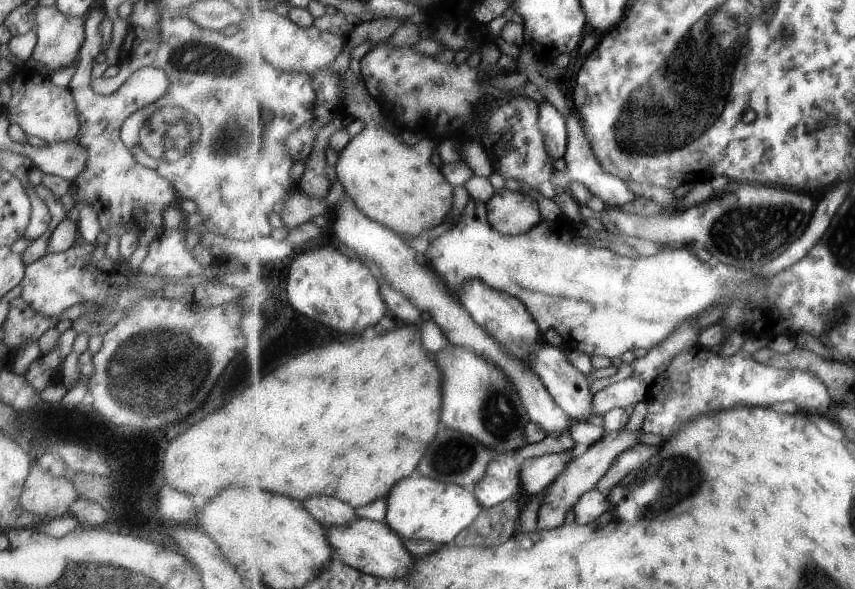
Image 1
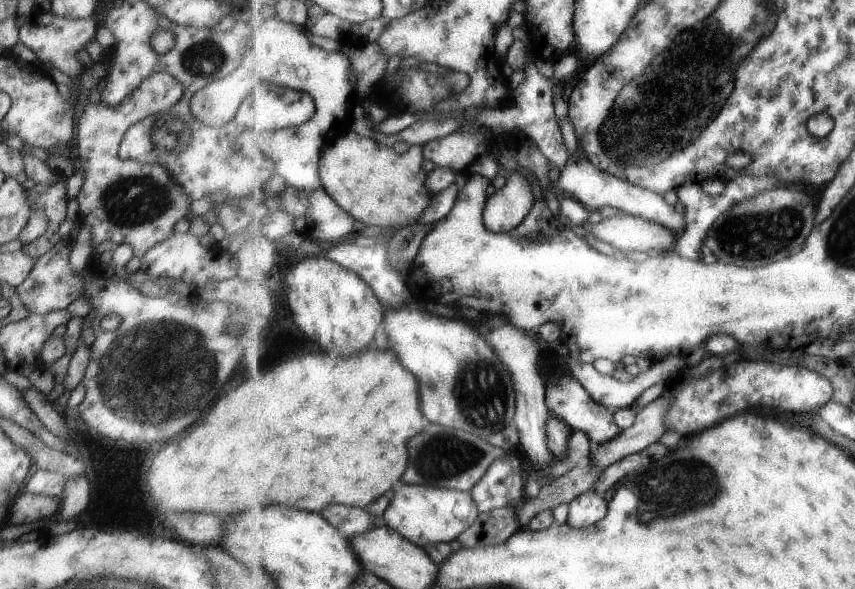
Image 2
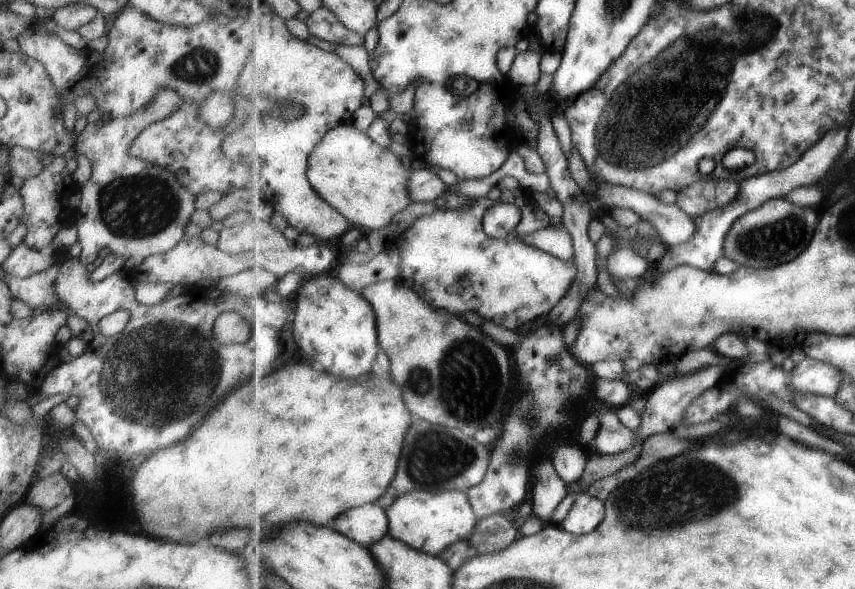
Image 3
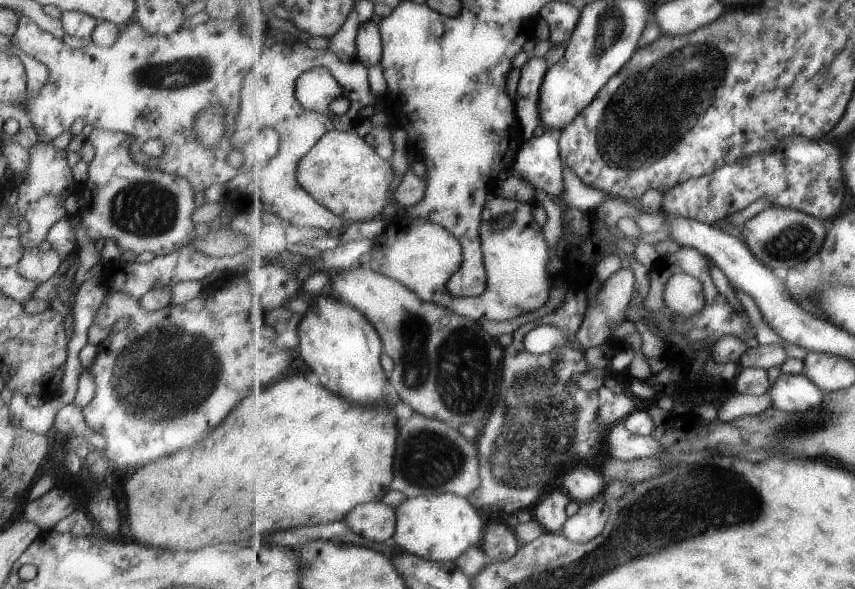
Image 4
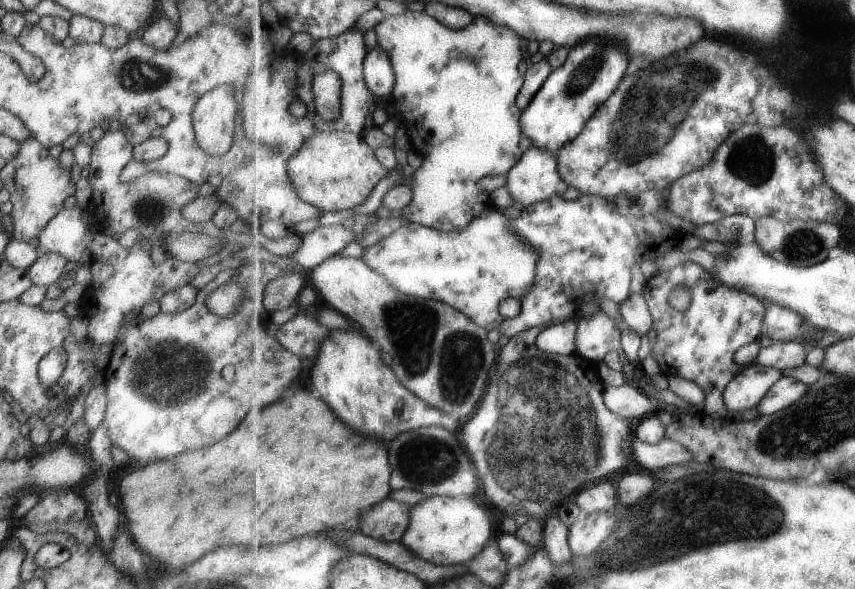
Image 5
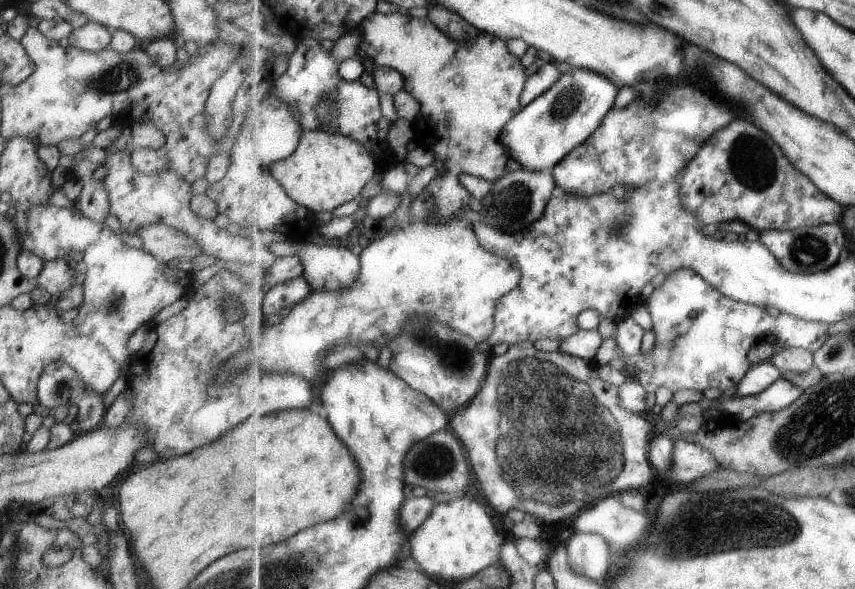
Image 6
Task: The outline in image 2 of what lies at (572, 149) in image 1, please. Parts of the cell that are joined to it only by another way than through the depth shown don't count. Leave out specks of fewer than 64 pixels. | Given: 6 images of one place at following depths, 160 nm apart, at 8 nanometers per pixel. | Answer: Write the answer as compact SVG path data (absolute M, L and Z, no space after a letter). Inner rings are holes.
M581 149L572 155L570 154L565 166L560 168L558 179L553 182L553 186L561 189L564 195L571 194L589 212L599 211L603 207L615 207L632 215L655 219L659 223L663 222L667 228L678 235L685 230L686 218L684 214L679 214L675 210L675 205L671 206L662 194L601 170Z

